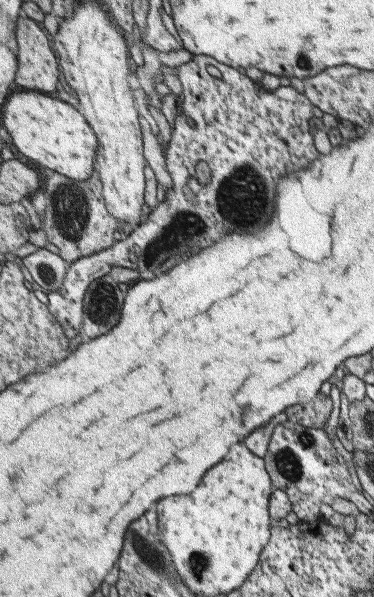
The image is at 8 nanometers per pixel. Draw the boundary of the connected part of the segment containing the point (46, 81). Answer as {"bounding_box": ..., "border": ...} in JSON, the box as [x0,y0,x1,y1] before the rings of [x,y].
{"bounding_box":[18,16,62,91],"border":[[[27,16],[19,21],[20,31],[20,71],[18,83],[40,91],[58,91],[62,81],[60,61],[54,53],[48,33],[40,27],[40,22]]]}

